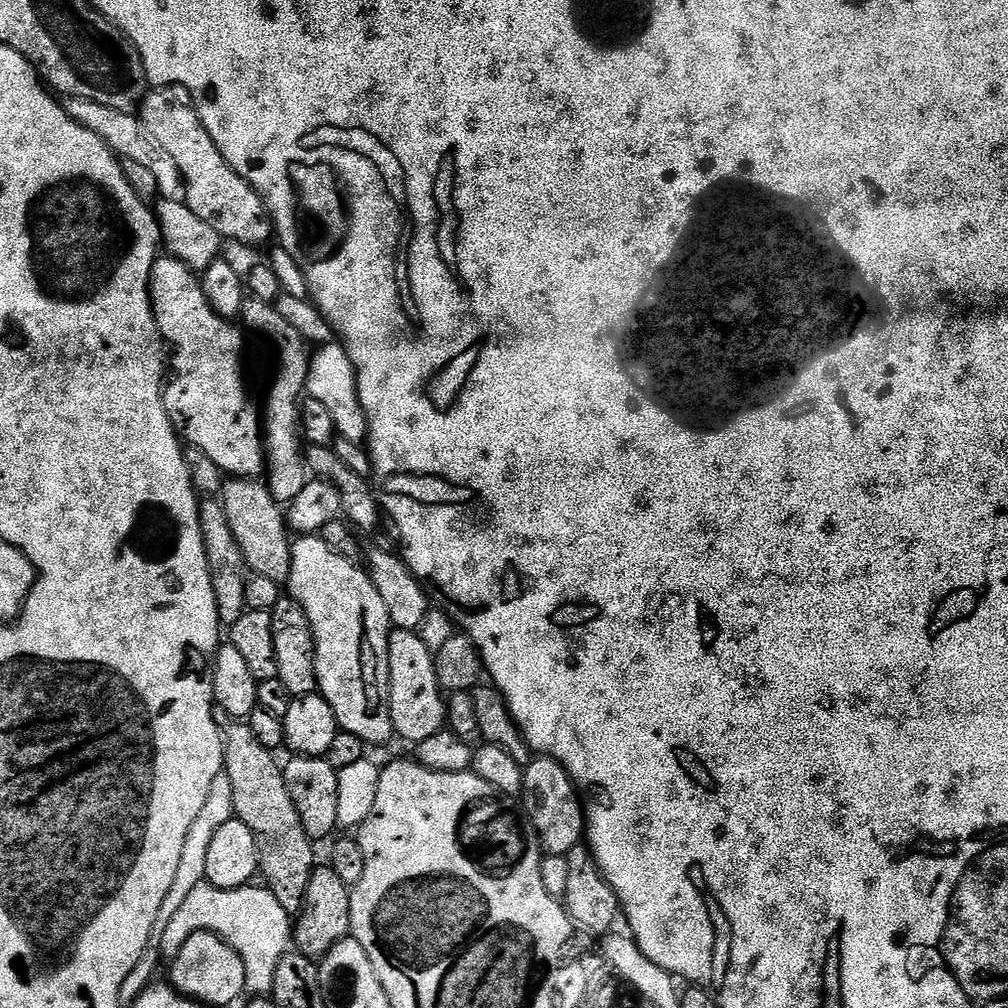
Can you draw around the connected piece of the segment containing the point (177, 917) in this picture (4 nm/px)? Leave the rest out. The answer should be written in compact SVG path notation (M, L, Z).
M207 882L194 886L194 890L190 890L185 904L174 914L174 919L166 922L159 929L158 940L160 936L161 954L168 956L167 958L175 958L178 950L182 950L182 946L186 946L186 938L199 932L212 932L216 936L221 936L242 958L242 962L246 966L247 991L253 992L251 995L256 998L267 997L274 986L274 978L280 959L283 958L285 952L289 951L290 941L294 936L294 924L289 913L285 912L284 907L278 902L275 894L269 892L267 887L256 887L219 888Z

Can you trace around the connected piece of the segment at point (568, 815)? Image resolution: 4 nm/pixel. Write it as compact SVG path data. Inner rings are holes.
M543 754L532 759L536 760L530 761L524 768L522 807L536 827L543 851L549 856L567 856L586 836L586 808L581 793L572 775L558 761Z

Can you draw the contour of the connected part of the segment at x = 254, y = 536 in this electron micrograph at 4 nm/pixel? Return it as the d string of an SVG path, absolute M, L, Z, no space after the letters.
M256 478L229 479L224 486L222 503L249 569L257 576L274 578L274 582L281 586L287 585L292 573L294 540L290 535L285 509L272 496L267 483Z

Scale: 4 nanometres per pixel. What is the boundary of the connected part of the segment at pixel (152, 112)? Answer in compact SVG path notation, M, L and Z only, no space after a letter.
M164 86L149 91L138 115L150 129L150 134L162 142L170 158L178 162L178 170L184 175L184 189L188 191L188 208L194 210L206 226L214 226L225 241L237 240L240 244L264 244L274 236L272 213L263 198L228 165L195 107L175 87Z

